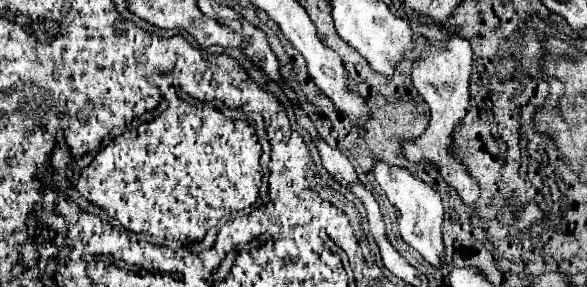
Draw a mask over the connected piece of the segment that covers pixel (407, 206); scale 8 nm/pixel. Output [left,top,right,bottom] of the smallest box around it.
[374,160,444,266]

